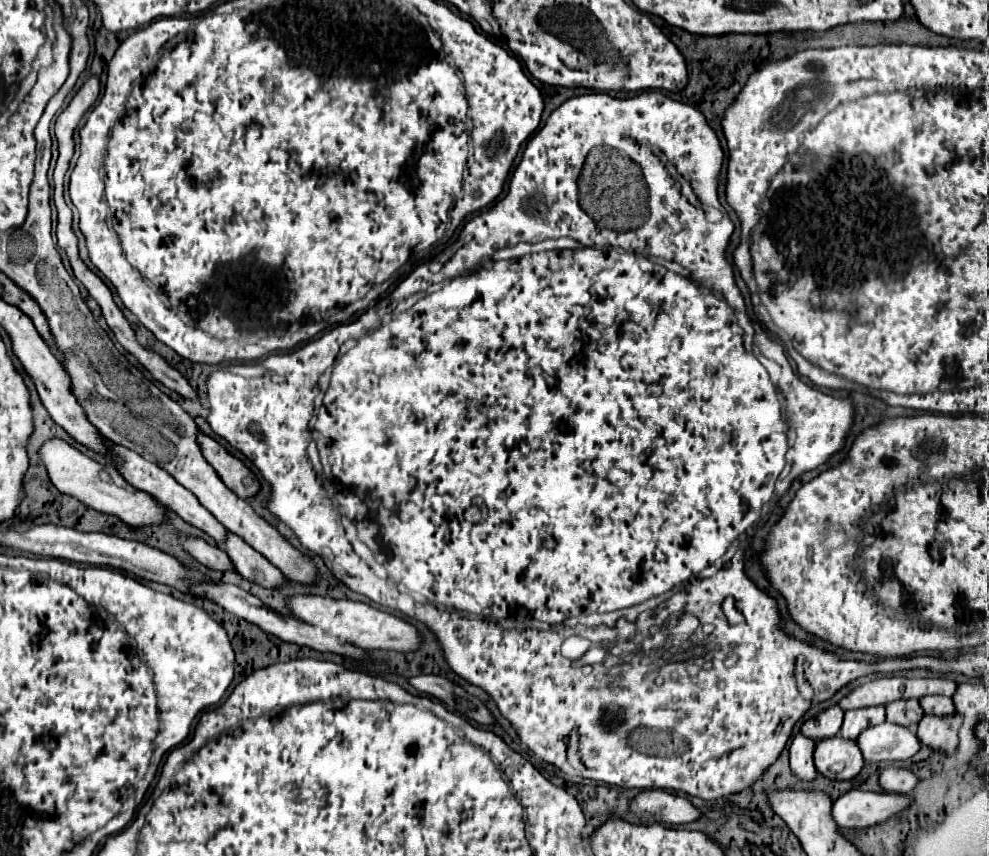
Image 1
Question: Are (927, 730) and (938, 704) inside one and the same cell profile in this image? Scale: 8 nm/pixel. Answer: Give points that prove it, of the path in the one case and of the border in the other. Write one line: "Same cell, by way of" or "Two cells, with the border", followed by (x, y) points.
Two cells, with the border (924, 713), (951, 715), (954, 714), (956, 711)

